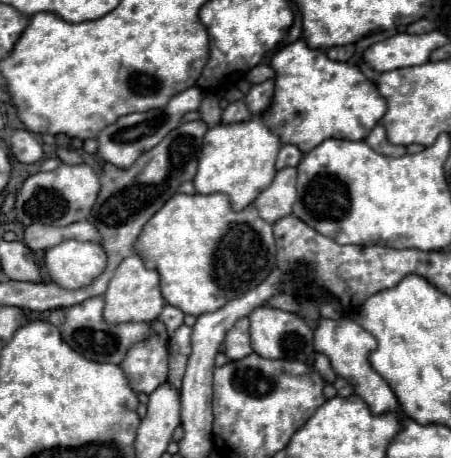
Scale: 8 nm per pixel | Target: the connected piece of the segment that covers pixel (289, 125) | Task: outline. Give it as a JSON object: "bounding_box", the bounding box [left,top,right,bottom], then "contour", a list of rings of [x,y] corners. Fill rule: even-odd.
{"bounding_box":[261,39,387,153],"contour":[[[297,39],[295,45],[283,47],[271,59],[271,67],[275,69],[275,97],[271,101],[271,107],[261,115],[265,125],[279,135],[281,143],[295,145],[303,153],[309,153],[311,149],[315,149],[315,145],[323,143],[329,137],[339,137],[349,141],[365,139],[369,131],[385,115],[385,109],[387,109],[385,99],[379,95],[377,87],[353,63],[331,61],[325,55],[325,51],[309,49],[303,43],[305,43],[303,39]]]}

